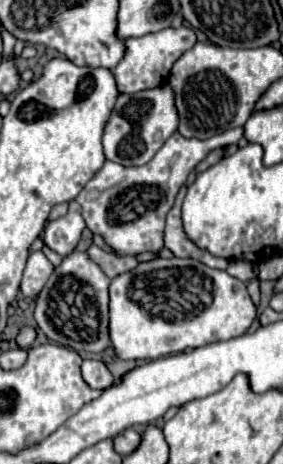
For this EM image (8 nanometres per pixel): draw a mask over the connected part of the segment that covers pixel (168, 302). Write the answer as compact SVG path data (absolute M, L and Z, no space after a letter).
M156 259L140 263L134 271L122 273L110 283L110 337L120 359L160 359L214 341L240 337L256 319L256 307L246 291L246 283L226 271L206 267L196 259Z

